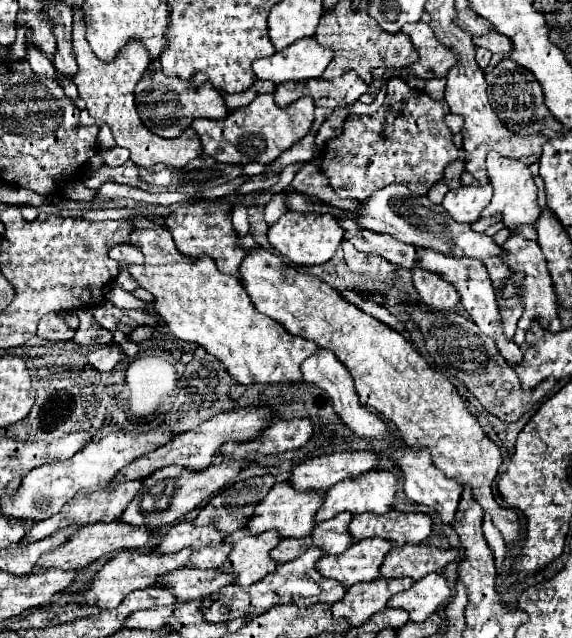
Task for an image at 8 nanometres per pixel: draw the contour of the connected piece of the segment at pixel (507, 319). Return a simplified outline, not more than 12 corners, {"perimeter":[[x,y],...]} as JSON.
{"perimeter":[[522,305],[502,313],[504,333],[512,339],[516,323],[522,315]]}

